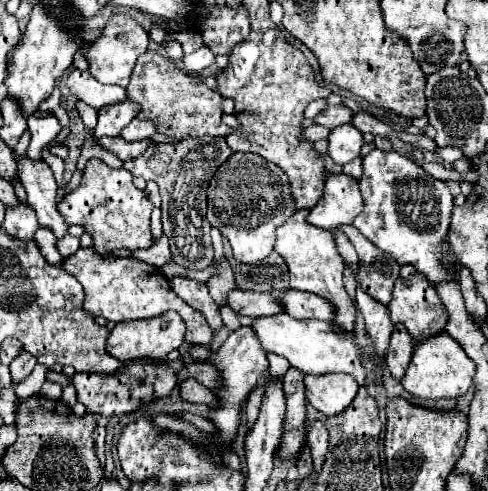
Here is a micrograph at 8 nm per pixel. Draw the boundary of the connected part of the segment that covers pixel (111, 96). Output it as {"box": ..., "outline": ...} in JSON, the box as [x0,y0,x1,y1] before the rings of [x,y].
{"box":[67,68,125,108],"outline":[[[77,68],[71,70],[71,74],[67,76],[67,88],[71,90],[71,94],[93,106],[93,108],[101,108],[107,104],[117,104],[125,100],[125,88],[121,86],[105,86],[101,82],[97,82],[89,72],[81,72]]]}

